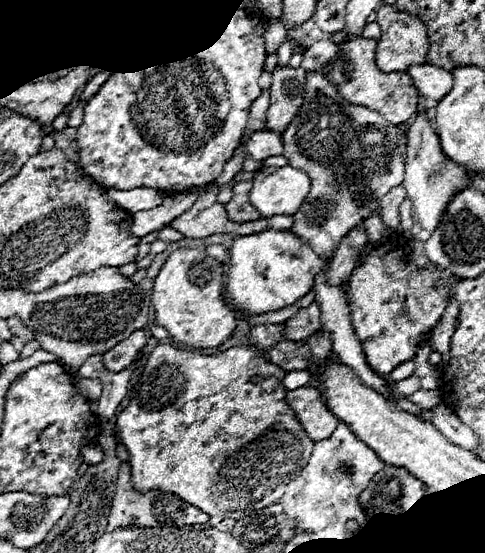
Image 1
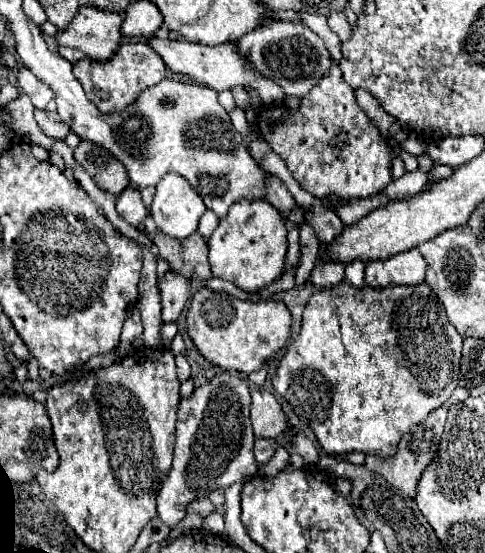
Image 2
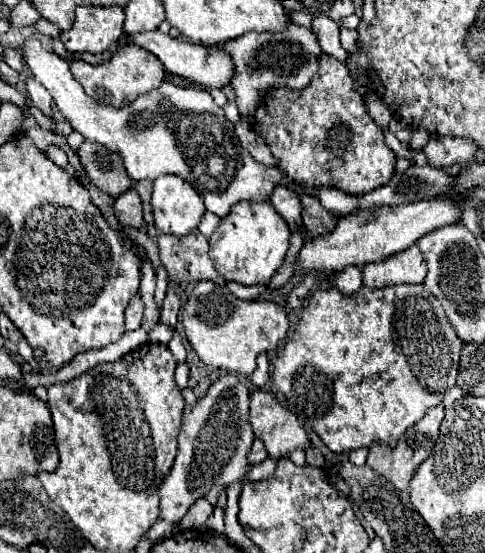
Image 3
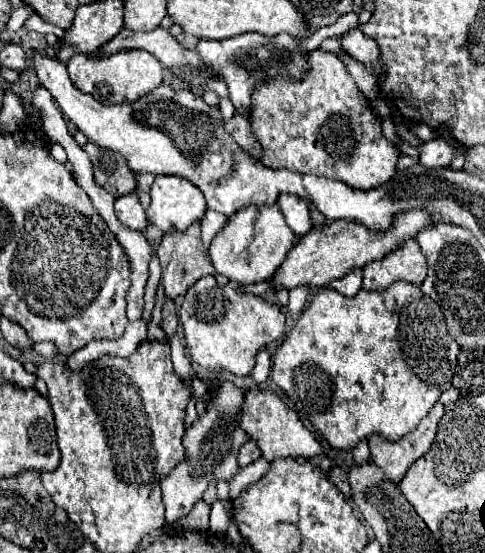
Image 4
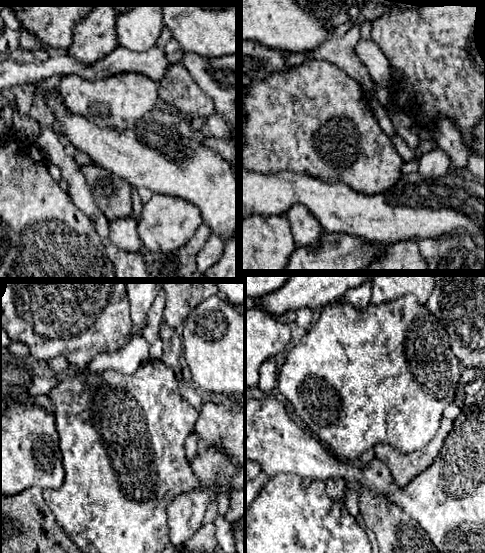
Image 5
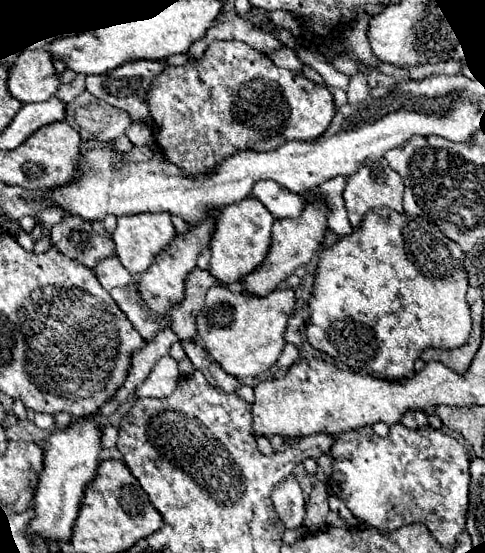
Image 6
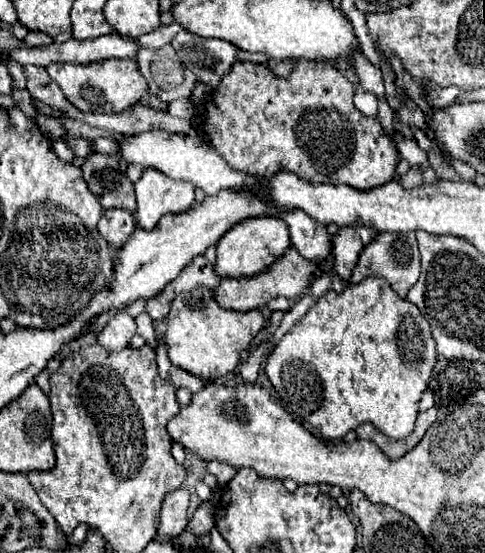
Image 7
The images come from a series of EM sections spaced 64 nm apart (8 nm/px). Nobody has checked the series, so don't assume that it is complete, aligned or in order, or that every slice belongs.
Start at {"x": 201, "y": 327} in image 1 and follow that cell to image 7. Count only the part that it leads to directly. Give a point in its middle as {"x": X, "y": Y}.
{"x": 201, "y": 339}

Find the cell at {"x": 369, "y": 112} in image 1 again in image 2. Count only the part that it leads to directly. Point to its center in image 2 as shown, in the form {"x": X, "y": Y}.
{"x": 174, "y": 127}

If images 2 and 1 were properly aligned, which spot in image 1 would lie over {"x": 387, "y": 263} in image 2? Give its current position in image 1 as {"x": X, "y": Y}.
{"x": 314, "y": 403}

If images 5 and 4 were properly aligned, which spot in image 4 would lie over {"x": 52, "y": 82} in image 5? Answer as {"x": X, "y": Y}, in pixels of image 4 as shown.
{"x": 57, "y": 61}

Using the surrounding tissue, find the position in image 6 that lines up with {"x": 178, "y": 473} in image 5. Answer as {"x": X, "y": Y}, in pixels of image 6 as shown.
{"x": 261, "y": 463}

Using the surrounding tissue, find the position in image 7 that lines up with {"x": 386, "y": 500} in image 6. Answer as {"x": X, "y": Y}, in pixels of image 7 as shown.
{"x": 263, "y": 547}

